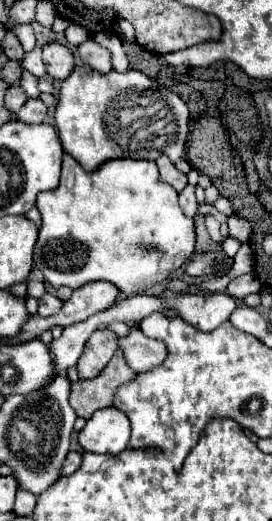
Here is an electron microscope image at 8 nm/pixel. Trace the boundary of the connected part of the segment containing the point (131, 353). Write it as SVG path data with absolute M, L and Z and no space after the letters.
M138 326L130 328L126 336L118 336L118 348L134 372L148 372L166 358L166 346L156 338L144 336Z

